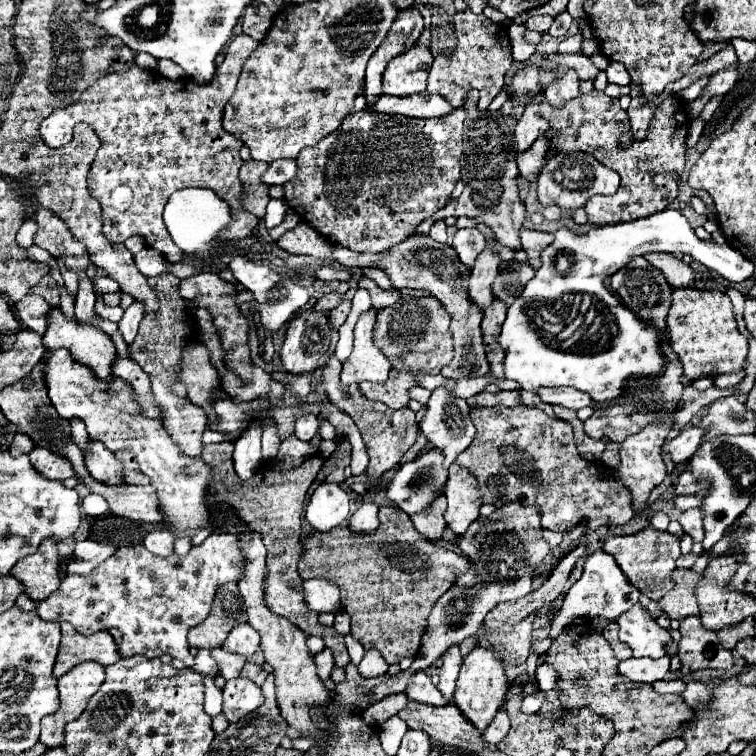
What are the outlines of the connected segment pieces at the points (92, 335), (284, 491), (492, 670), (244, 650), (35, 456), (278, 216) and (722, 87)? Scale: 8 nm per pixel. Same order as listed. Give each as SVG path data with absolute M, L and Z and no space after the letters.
M50 308L50 312L48 312L48 328L46 328L46 334L44 334L44 346L50 348L50 350L66 348L66 350L70 350L70 354L76 360L90 366L98 378L102 378L102 380L112 378L110 364L116 358L116 348L114 348L112 338L108 334L104 334L100 328L94 328L90 324L82 324L78 320L66 318L60 308Z
M230 441L206 444L202 448L202 460L212 466L212 482L208 488L208 500L212 502L228 502L236 508L238 516L252 528L256 530L262 540L266 542L266 588L264 588L264 602L274 614L282 614L288 618L292 624L296 624L302 632L310 636L320 636L324 644L332 650L334 658L346 658L348 662L348 652L344 646L344 638L334 632L332 628L326 630L326 626L318 624L314 612L310 612L304 604L302 598L302 578L298 576L298 560L302 556L302 544L300 544L300 524L302 524L302 514L304 514L304 500L310 484L314 482L320 466L324 464L322 456L310 456L304 460L300 466L282 472L272 466L262 466L252 478L240 480L233 467L234 446Z
M478 646L474 648L462 662L458 680L456 680L456 692L454 692L454 704L460 708L460 712L482 732L498 708L504 702L504 696L508 692L508 680L504 676L504 664L496 658L494 646Z
M246 622L246 624L240 624L236 628L230 630L230 636L226 638L226 644L224 644L228 650L232 652L238 652L238 654L244 654L244 656L250 656L256 652L256 648L260 646L260 636L258 632Z
M36 446L28 456L30 456L30 462L34 464L36 472L46 476L46 478L66 480L66 478L74 476L74 470L72 470L70 462L66 458L62 458L62 456L56 456L54 452L50 452L46 448Z
M272 198L272 200L268 202L266 216L264 216L266 228L278 226L278 224L284 220L284 214L286 214L286 202L284 202L282 198Z
M732 66L732 68L728 68L728 70L720 70L718 74L714 74L714 76L710 78L710 82L706 84L706 88L702 90L702 94L710 94L712 98L714 98L714 96L724 96L724 94L728 94L728 92L734 88L736 80L738 80L736 68L738 68L738 66Z

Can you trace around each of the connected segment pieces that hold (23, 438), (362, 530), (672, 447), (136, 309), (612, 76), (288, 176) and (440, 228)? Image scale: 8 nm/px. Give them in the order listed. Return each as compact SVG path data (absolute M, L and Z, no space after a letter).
M16 434L16 436L14 436L14 442L12 442L12 446L10 446L10 454L12 454L12 456L28 454L32 448L34 448L34 442L32 442L30 436L26 436L26 434Z
M362 504L350 518L350 524L348 524L348 530L354 532L354 534L368 534L368 532L374 532L378 528L378 506L376 504Z
M686 428L682 430L676 438L668 440L662 444L662 452L668 454L672 458L672 462L688 462L692 458L692 454L698 450L698 446L702 444L702 430L700 428Z
M132 302L126 310L124 310L124 316L122 320L118 322L118 328L126 340L126 344L134 342L134 336L138 332L138 326L140 326L140 320L144 316L144 304L142 302Z
M610 62L606 68L608 74L608 82L620 84L620 86L628 86L630 84L630 74L626 72L626 68L620 62Z
M276 160L270 164L270 168L262 174L262 182L268 186L274 184L286 184L296 176L296 160Z
M438 220L438 222L434 222L432 224L432 228L430 228L430 234L428 234L432 240L436 240L436 242L446 242L446 224L442 222L442 220Z

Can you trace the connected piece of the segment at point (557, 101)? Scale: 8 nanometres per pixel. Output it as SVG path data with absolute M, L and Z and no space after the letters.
M570 68L570 70L566 70L560 78L554 78L554 80L552 80L552 82L546 86L544 94L546 94L546 98L548 98L548 102L550 102L552 106L562 106L566 100L578 96L578 88L580 88L580 78L578 78L578 74Z

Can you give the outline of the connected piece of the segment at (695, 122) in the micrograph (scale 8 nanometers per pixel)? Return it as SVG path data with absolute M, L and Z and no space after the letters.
M692 118L690 120L690 126L688 126L688 148L694 148L700 134L702 134L702 128L704 128L704 122L698 120L698 118Z

